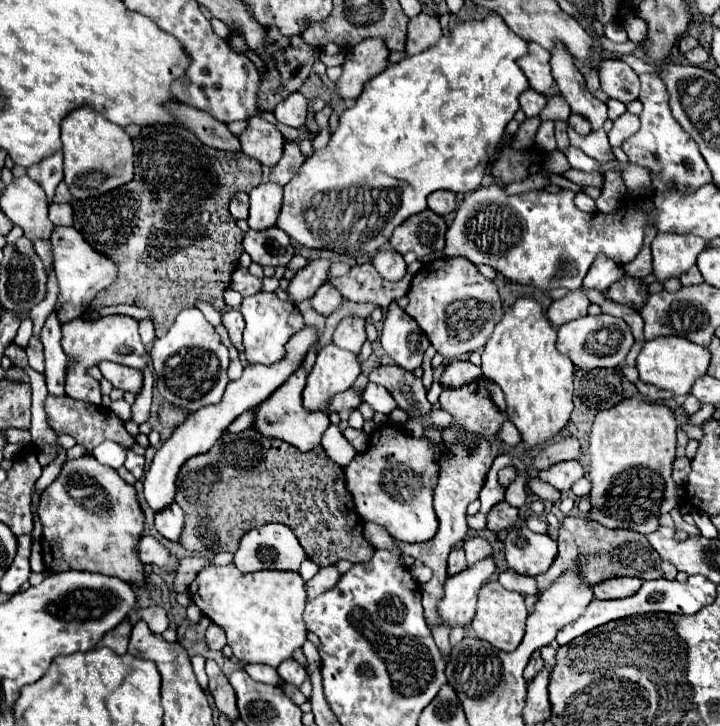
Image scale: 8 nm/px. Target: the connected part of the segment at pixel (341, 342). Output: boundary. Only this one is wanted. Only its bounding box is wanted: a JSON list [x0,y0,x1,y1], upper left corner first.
[333,317,367,351]

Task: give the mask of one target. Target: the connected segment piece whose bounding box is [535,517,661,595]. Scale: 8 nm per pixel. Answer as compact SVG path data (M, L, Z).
M565 517L559 527L557 547L559 547L559 553L553 565L549 567L549 571L535 577L537 595L541 595L545 587L551 587L551 583L567 569L575 569L587 587L593 587L595 583L615 579L615 577L637 577L641 581L661 577L661 569L659 569L661 557L651 547L647 537L635 531L607 529L585 517Z

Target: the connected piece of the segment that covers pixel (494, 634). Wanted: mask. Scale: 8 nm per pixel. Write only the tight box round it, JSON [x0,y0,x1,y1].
[471,581,527,651]

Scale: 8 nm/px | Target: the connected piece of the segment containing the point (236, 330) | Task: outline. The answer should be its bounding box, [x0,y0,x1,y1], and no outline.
[223,309,245,351]

